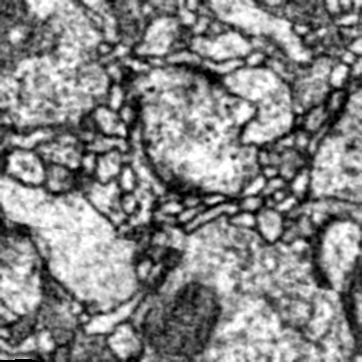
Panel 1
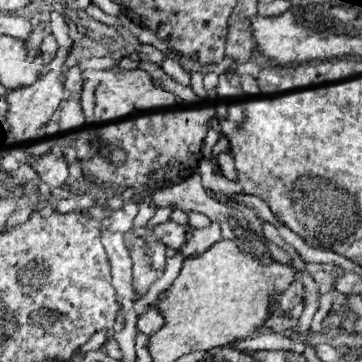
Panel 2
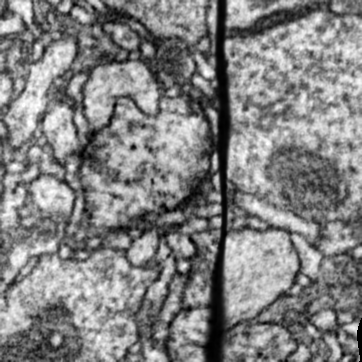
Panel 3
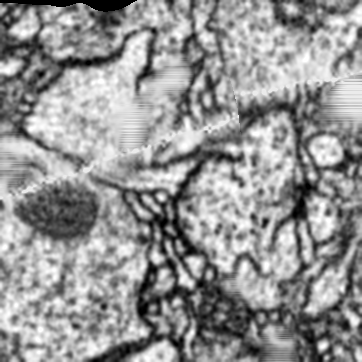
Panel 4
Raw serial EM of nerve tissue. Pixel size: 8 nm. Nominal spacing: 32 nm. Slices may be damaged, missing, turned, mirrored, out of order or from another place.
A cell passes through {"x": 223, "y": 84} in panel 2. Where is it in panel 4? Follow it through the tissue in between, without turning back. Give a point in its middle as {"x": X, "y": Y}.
{"x": 165, "y": 279}

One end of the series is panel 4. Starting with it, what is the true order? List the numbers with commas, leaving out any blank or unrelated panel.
4, 3, 1, 2

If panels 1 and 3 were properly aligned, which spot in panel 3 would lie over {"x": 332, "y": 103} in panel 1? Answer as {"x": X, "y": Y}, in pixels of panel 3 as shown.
{"x": 113, "y": 23}

